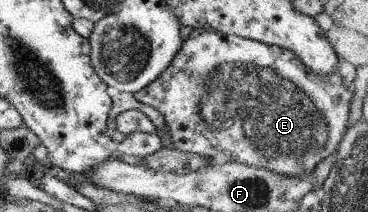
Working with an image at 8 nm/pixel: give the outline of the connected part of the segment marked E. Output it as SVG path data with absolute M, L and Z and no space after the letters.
M197 27L192 28L185 40L181 42L177 53L175 53L169 65L163 70L163 73L160 73L159 77L154 79L149 85L136 91L133 97L139 103L149 105L155 111L159 111L161 117L164 119L169 142L171 142L171 145L177 151L197 154L199 157L209 160L208 163L211 166L221 165L227 162L237 162L240 164L245 163L247 166L250 165L254 168L263 168L282 176L298 176L299 174L309 174L322 159L335 153L340 139L348 128L347 113L352 95L352 85L347 87L344 84L337 69L320 76L307 68L306 65L303 65L298 60L298 57L288 49L265 45L264 43L240 38L233 34L226 36L213 30L204 30Z

